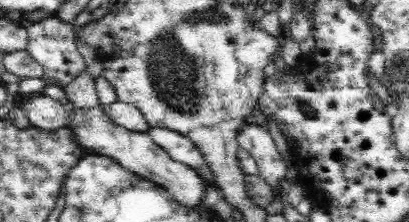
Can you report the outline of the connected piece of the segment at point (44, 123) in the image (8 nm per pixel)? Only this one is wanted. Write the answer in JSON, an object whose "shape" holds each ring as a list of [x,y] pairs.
{"shape":[[[43,93],[33,95],[29,100],[20,103],[32,127],[45,131],[55,131],[67,126],[68,113],[64,105]]]}

